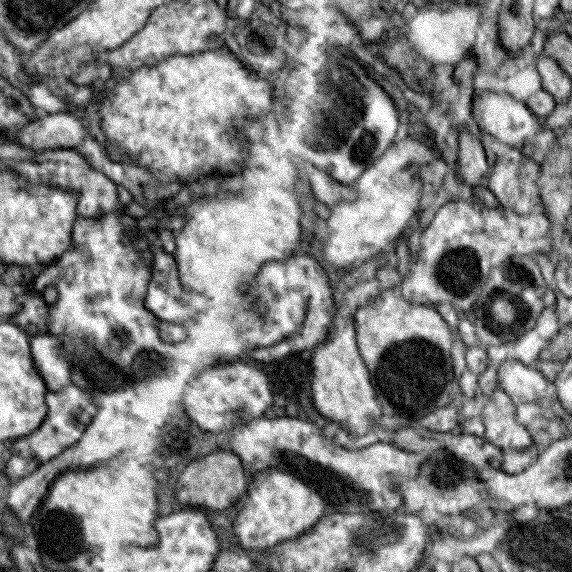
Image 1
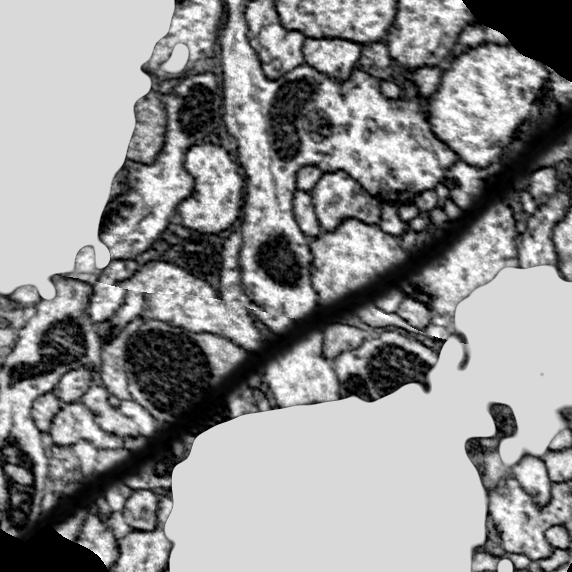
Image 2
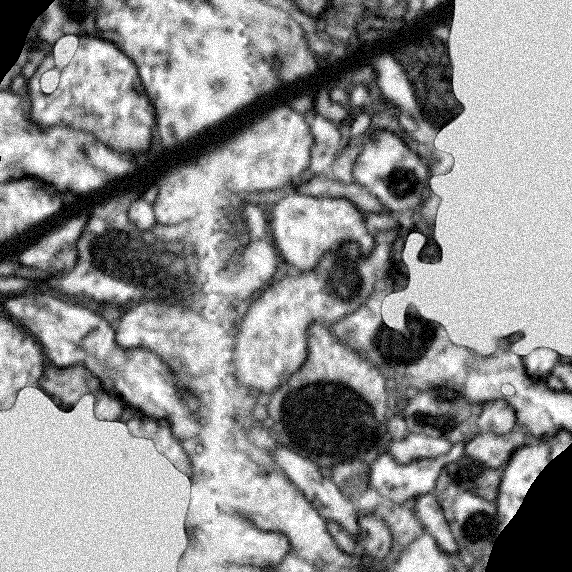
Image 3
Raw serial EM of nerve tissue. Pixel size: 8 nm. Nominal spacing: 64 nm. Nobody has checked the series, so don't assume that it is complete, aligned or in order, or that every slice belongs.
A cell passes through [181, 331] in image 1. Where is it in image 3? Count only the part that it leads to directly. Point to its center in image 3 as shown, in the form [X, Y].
[140, 214]

